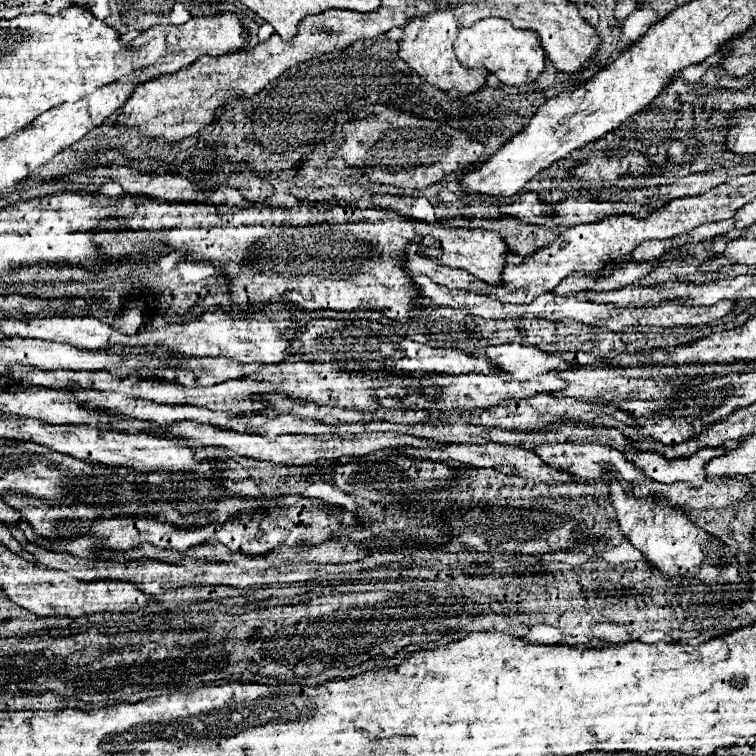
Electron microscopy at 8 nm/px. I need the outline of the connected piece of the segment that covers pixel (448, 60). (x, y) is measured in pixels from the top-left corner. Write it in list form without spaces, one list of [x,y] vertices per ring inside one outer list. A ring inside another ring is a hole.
[[[434,11],[424,17],[412,17],[408,25],[402,29],[404,35],[398,41],[398,55],[408,67],[412,67],[418,75],[422,75],[430,85],[440,87],[442,91],[458,91],[462,95],[468,95],[484,87],[488,71],[470,71],[456,59],[454,55],[456,29],[458,23],[452,11]]]

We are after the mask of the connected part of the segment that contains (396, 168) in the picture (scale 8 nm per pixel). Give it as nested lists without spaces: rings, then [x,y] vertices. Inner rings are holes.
[[[384,105],[368,107],[364,113],[356,115],[344,125],[344,133],[346,141],[338,155],[344,157],[348,165],[358,167],[374,183],[402,189],[426,189],[448,173],[468,167],[484,153],[482,143],[472,141],[466,133],[452,129],[446,123],[416,119],[414,115],[392,111],[392,107]]]

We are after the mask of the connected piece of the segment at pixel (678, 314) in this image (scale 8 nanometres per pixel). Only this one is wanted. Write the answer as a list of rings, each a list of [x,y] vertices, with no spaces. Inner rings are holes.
[[[718,301],[712,307],[686,307],[676,303],[666,303],[656,307],[656,325],[660,327],[680,327],[680,325],[706,325],[716,319],[722,319],[734,311],[734,301]]]

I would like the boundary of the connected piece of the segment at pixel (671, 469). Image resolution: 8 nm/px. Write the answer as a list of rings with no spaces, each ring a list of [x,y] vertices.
[[[706,447],[690,457],[666,459],[664,455],[654,451],[636,451],[632,453],[632,463],[640,467],[652,481],[660,481],[660,483],[686,481],[692,485],[702,485],[704,467],[710,463],[710,459],[720,457],[724,453],[726,451],[722,447]]]

